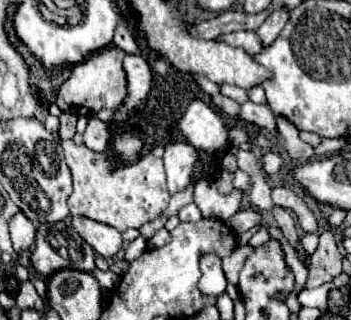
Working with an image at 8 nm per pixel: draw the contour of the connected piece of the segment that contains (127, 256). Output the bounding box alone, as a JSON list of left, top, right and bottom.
[124,235,147,263]

